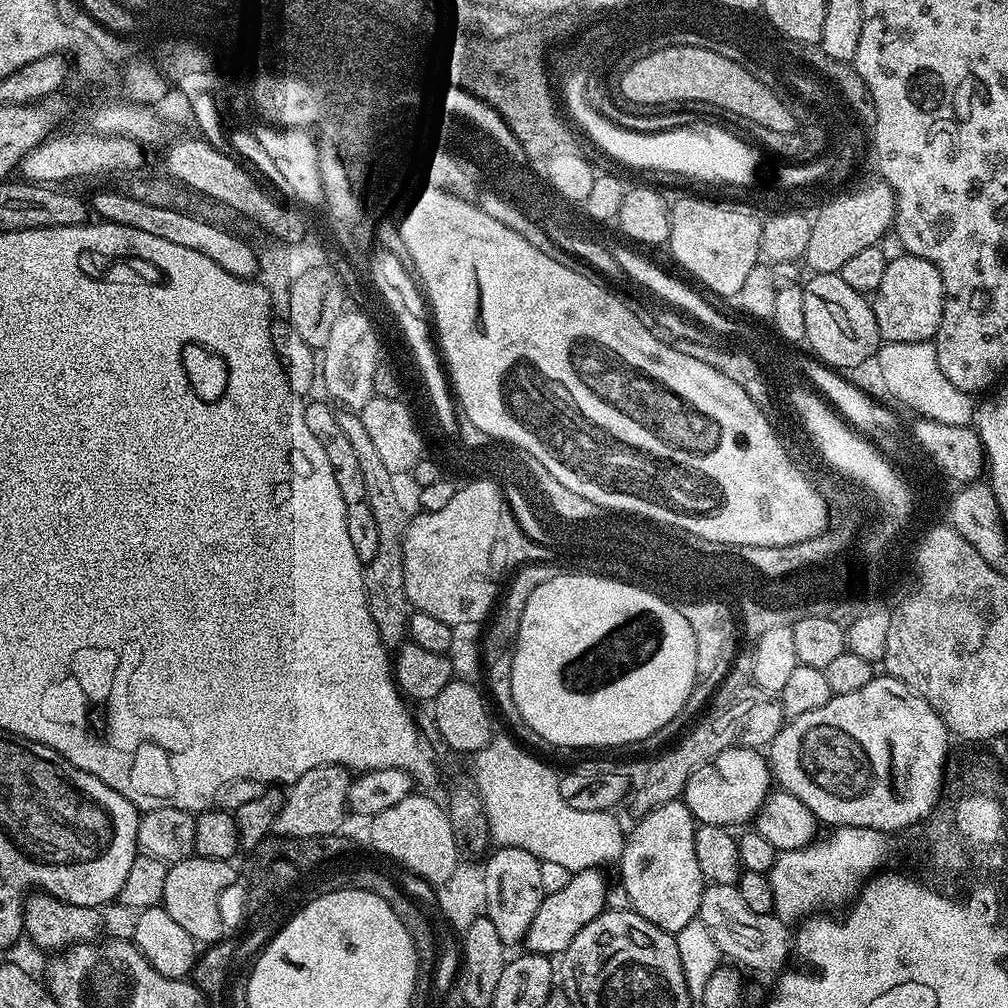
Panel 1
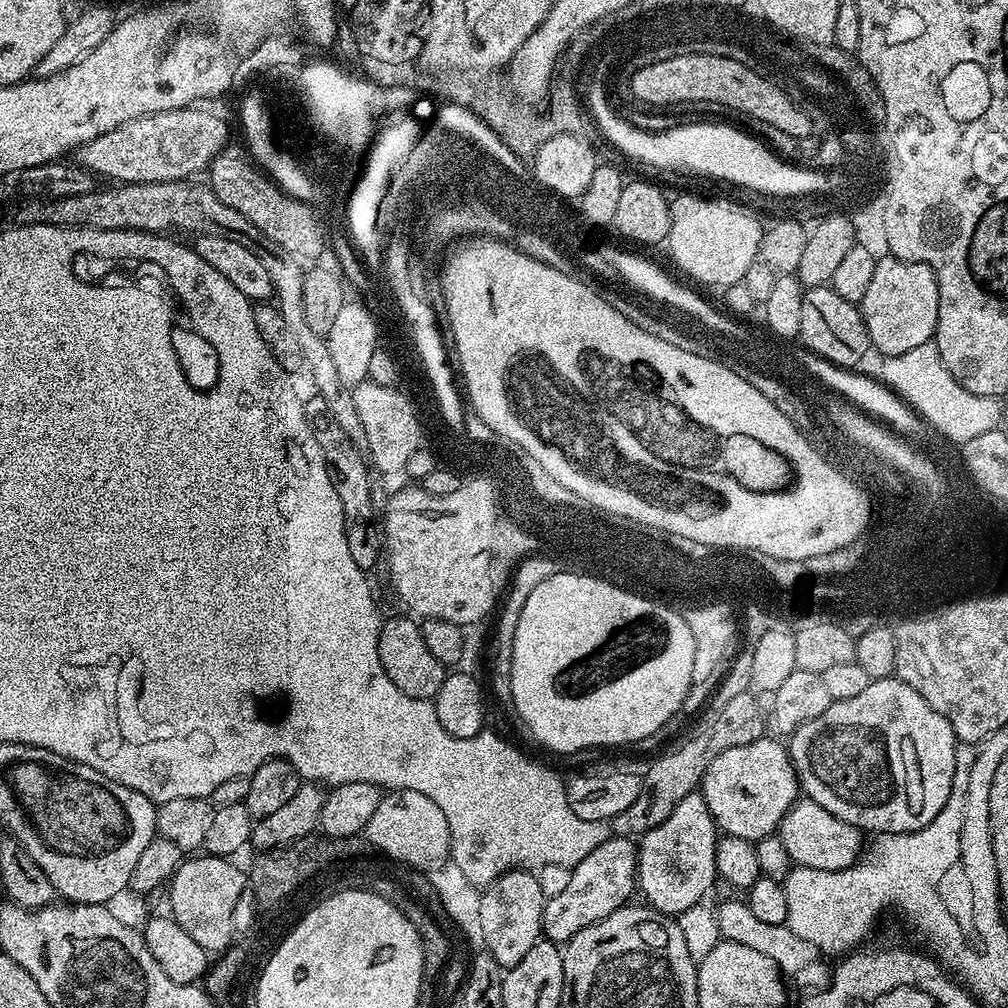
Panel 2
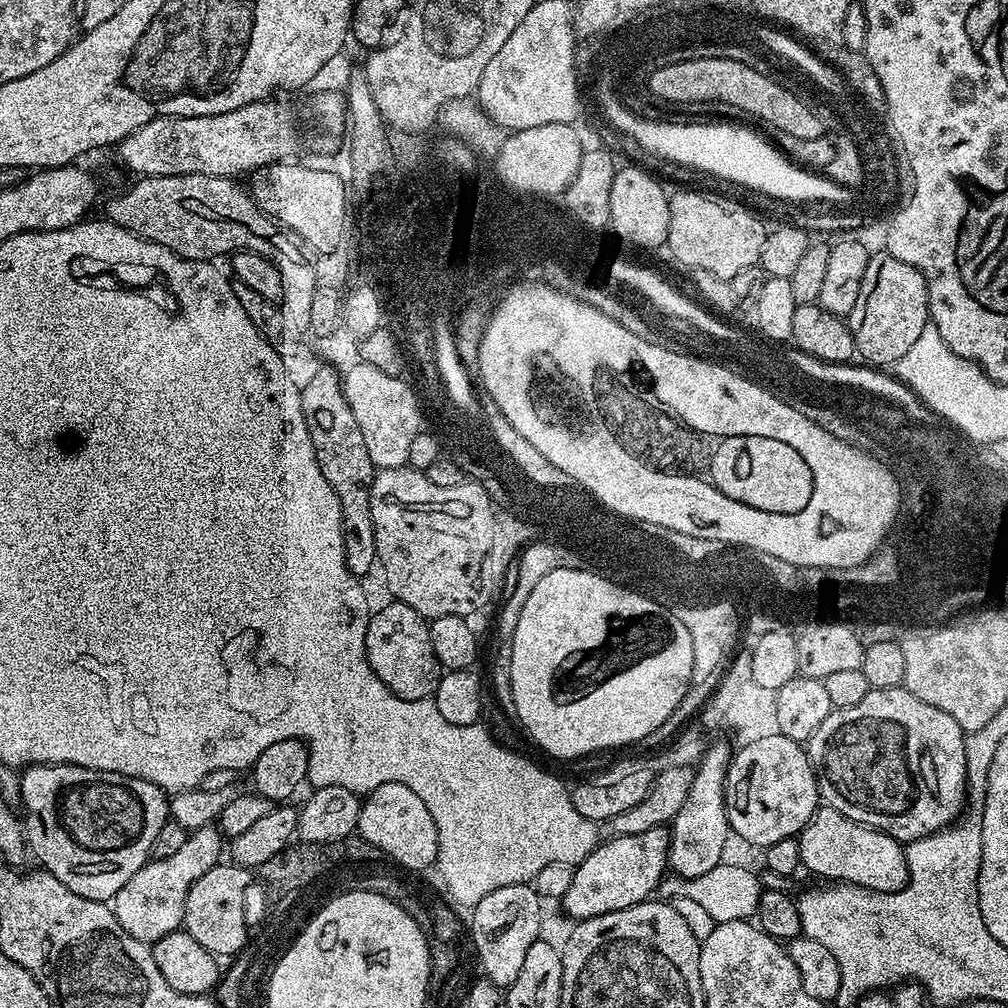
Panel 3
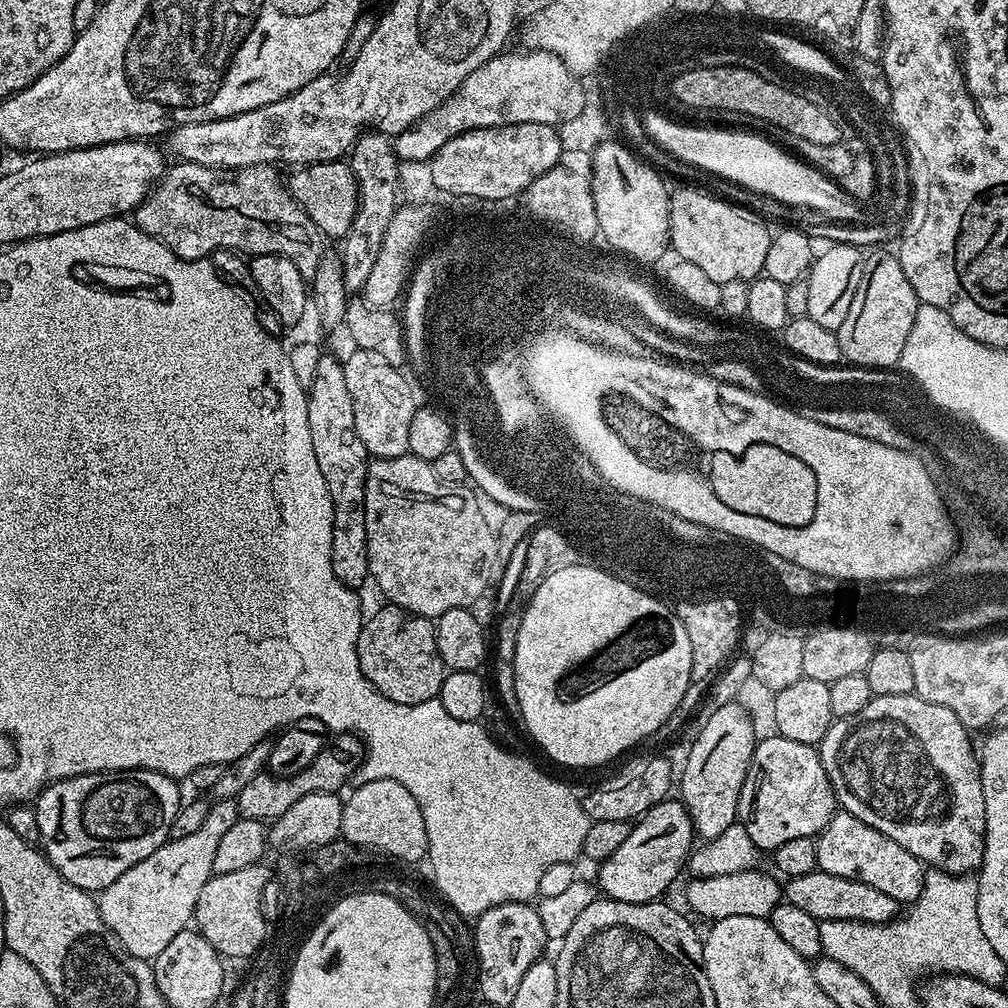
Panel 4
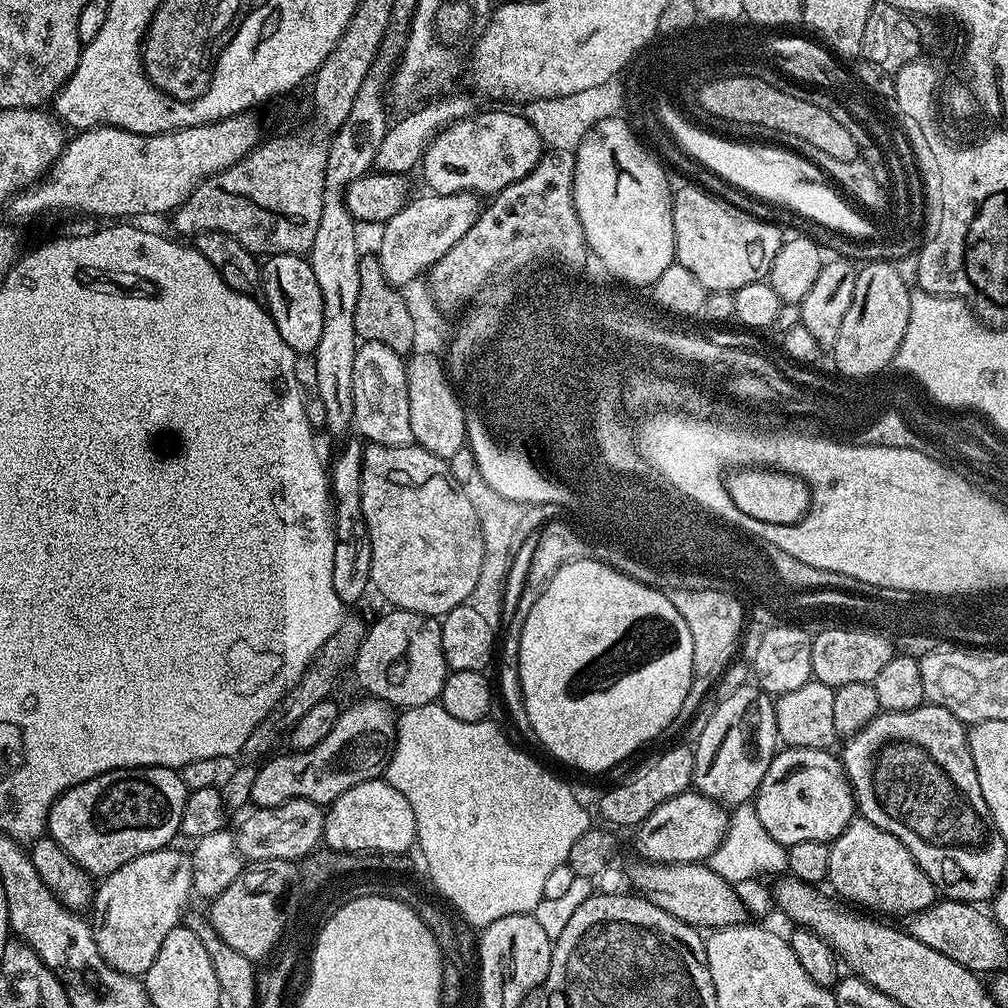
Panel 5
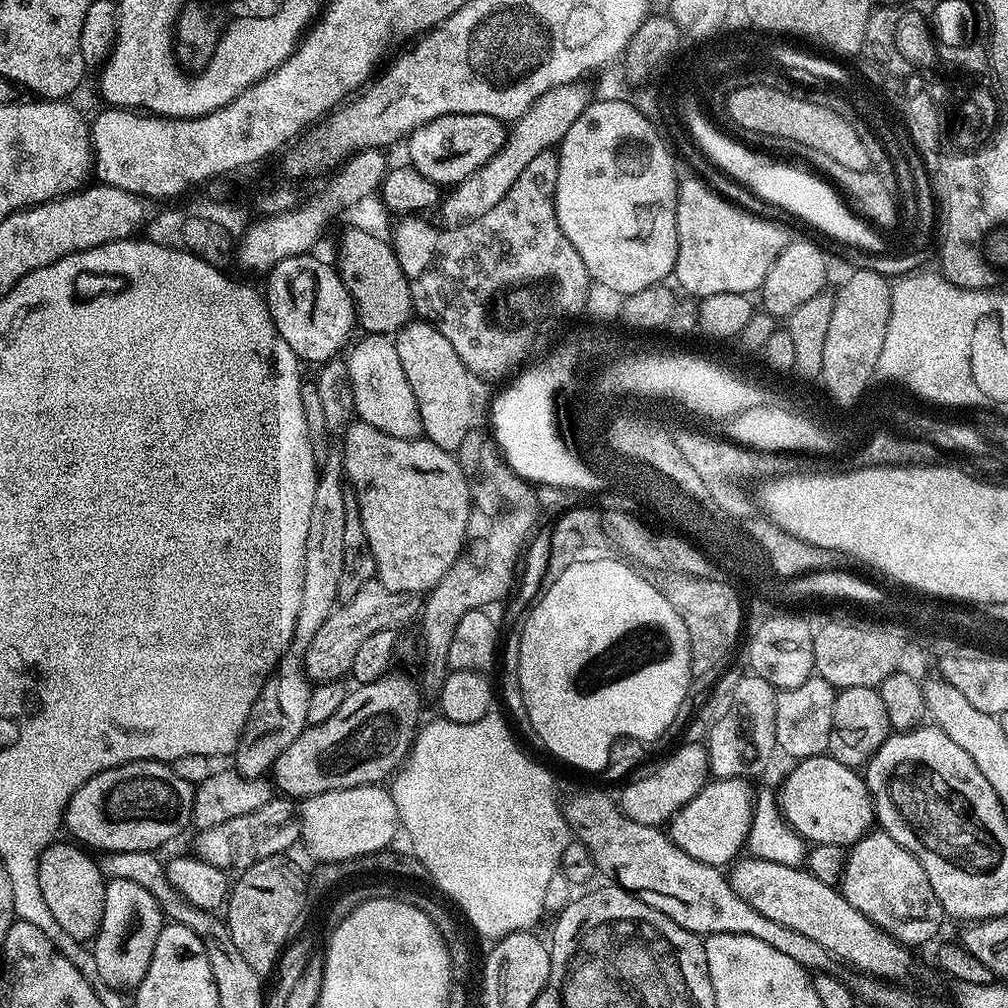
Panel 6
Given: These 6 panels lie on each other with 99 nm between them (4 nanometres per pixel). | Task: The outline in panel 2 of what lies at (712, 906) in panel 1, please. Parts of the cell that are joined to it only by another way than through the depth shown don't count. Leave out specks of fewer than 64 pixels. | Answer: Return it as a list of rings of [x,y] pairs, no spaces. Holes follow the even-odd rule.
[[[728,900],[722,903],[716,908],[717,924],[719,924],[720,935],[723,939],[741,942],[744,946],[753,947],[754,950],[761,951],[768,958],[775,962],[779,966],[781,973],[792,983],[792,981],[800,988],[804,989],[804,992],[823,991],[827,988],[831,980],[831,963],[827,963],[827,960],[820,948],[814,946],[812,942],[807,942],[804,938],[798,937],[798,934],[794,934],[793,931],[789,930],[785,924],[767,925],[766,922],[759,921],[755,918],[754,914],[751,913],[750,908],[747,906],[745,901]]]

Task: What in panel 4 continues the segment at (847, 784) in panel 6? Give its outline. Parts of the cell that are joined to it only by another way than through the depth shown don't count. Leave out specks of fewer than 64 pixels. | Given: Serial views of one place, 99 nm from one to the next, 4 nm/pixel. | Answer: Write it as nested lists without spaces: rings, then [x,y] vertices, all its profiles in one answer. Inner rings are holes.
[[[779,734],[771,735],[772,736],[766,737],[765,740],[763,737],[763,739],[757,743],[754,754],[752,755],[753,769],[755,769],[757,773],[759,771],[764,773],[761,774],[760,785],[756,788],[756,801],[752,804],[752,813],[749,814],[748,819],[743,821],[743,826],[746,828],[746,832],[749,834],[750,840],[758,850],[764,850],[764,848],[768,848],[767,850],[775,850],[778,846],[782,846],[782,842],[790,842],[790,838],[802,838],[803,836],[811,836],[815,838],[819,836],[821,830],[828,825],[830,818],[838,810],[836,795],[830,786],[830,778],[826,778],[826,770],[820,761],[819,751],[817,751],[813,745],[803,744],[802,742],[790,742],[790,738],[786,738]]]

